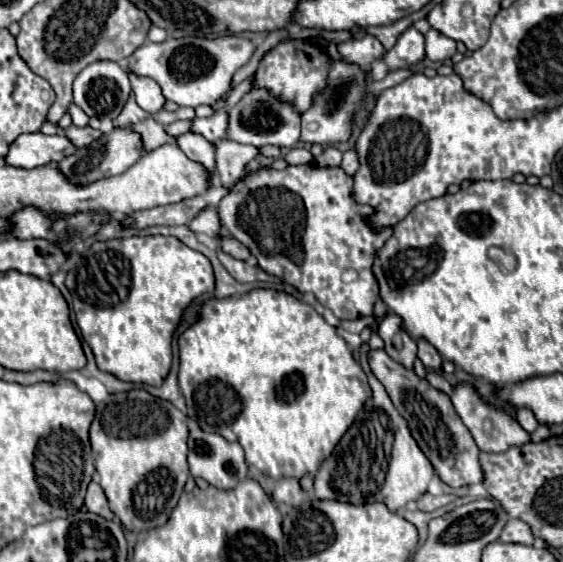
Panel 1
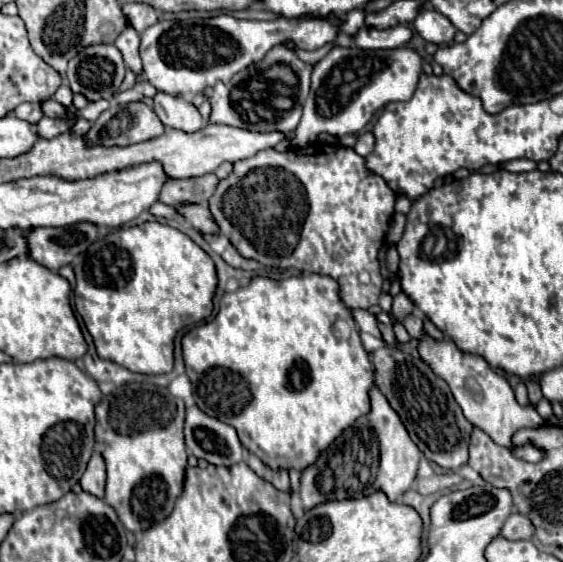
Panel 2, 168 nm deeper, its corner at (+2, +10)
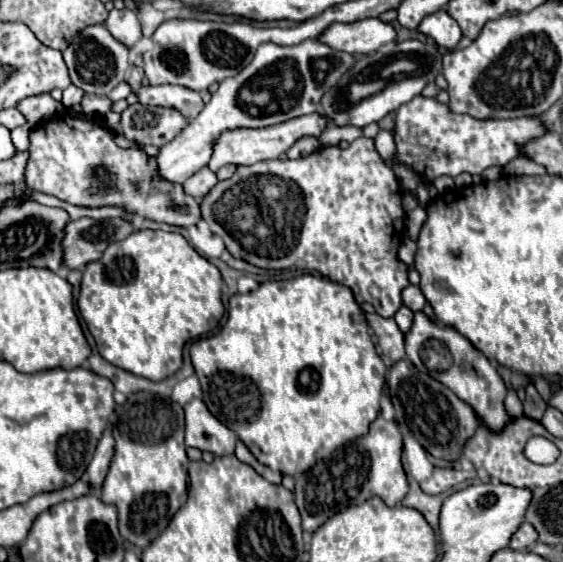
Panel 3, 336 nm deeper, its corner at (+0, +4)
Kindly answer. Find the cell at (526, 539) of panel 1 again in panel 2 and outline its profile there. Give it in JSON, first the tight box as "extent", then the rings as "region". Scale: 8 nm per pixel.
{"extent":[501,513,535,539],"region":[[[513,513],[501,529],[501,535],[505,539],[531,539],[533,533],[535,533],[533,523],[529,521],[529,517],[525,517],[521,513]]]}

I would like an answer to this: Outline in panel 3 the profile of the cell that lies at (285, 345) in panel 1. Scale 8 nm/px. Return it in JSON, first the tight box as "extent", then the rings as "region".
{"extent":[191,275,385,475],"region":[[[301,275],[297,279],[289,279],[289,281],[267,281],[261,283],[259,289],[251,291],[251,293],[237,293],[229,299],[229,319],[225,323],[225,327],[206,338],[197,339],[191,345],[191,361],[195,367],[195,373],[201,381],[203,387],[203,401],[207,403],[209,411],[227,427],[231,427],[231,431],[237,433],[237,437],[247,445],[253,447],[251,453],[257,457],[257,461],[261,461],[263,465],[271,467],[273,471],[279,471],[283,475],[299,475],[307,469],[311,469],[319,459],[329,457],[337,447],[359,439],[367,433],[367,427],[377,419],[381,407],[381,395],[383,395],[383,387],[385,387],[385,363],[381,361],[375,343],[371,341],[369,335],[369,325],[365,319],[365,313],[361,311],[361,307],[357,305],[353,293],[349,287],[345,285],[337,285],[333,281],[321,279],[321,277],[313,277],[313,275]]]}

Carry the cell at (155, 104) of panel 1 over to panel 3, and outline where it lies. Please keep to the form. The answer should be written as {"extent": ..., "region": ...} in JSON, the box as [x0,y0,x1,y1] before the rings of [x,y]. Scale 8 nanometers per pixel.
{"extent":[105,7,141,47],"region":[[[127,7],[111,9],[105,27],[111,31],[111,35],[115,35],[115,39],[119,39],[127,47],[131,47],[141,37],[141,25],[137,21],[137,15]]]}

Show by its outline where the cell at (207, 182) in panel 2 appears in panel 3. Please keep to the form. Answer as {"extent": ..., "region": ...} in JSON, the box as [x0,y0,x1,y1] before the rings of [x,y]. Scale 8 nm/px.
{"extent":[183,167,217,199],"region":[[[203,167],[199,169],[195,175],[191,175],[185,183],[183,183],[183,189],[193,195],[195,199],[201,199],[207,195],[207,191],[211,191],[211,187],[217,183],[217,177],[215,173],[209,169],[209,167]]]}

